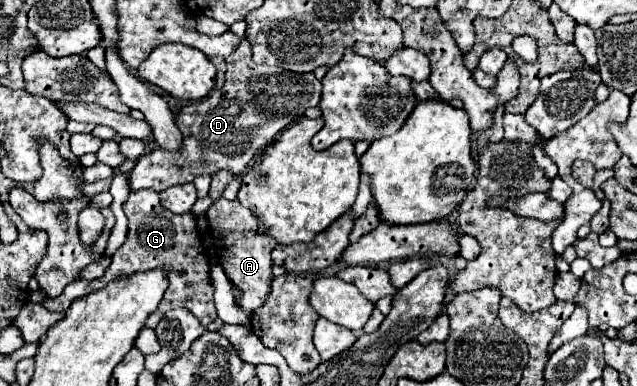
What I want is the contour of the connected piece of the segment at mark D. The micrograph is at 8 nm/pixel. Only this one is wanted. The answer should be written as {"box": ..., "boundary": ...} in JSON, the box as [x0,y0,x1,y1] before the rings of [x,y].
{"box":[126,38,320,192],"boundary":[[[242,38],[242,44],[226,56],[226,82],[222,88],[214,88],[206,98],[184,106],[176,118],[184,136],[184,146],[178,152],[154,150],[144,154],[132,170],[126,172],[130,190],[150,188],[162,192],[176,184],[192,182],[198,174],[214,174],[218,170],[230,170],[240,176],[260,152],[280,134],[286,126],[304,116],[304,110],[318,106],[320,80],[312,74],[286,72],[274,66],[258,66],[252,60],[250,42]]]}

